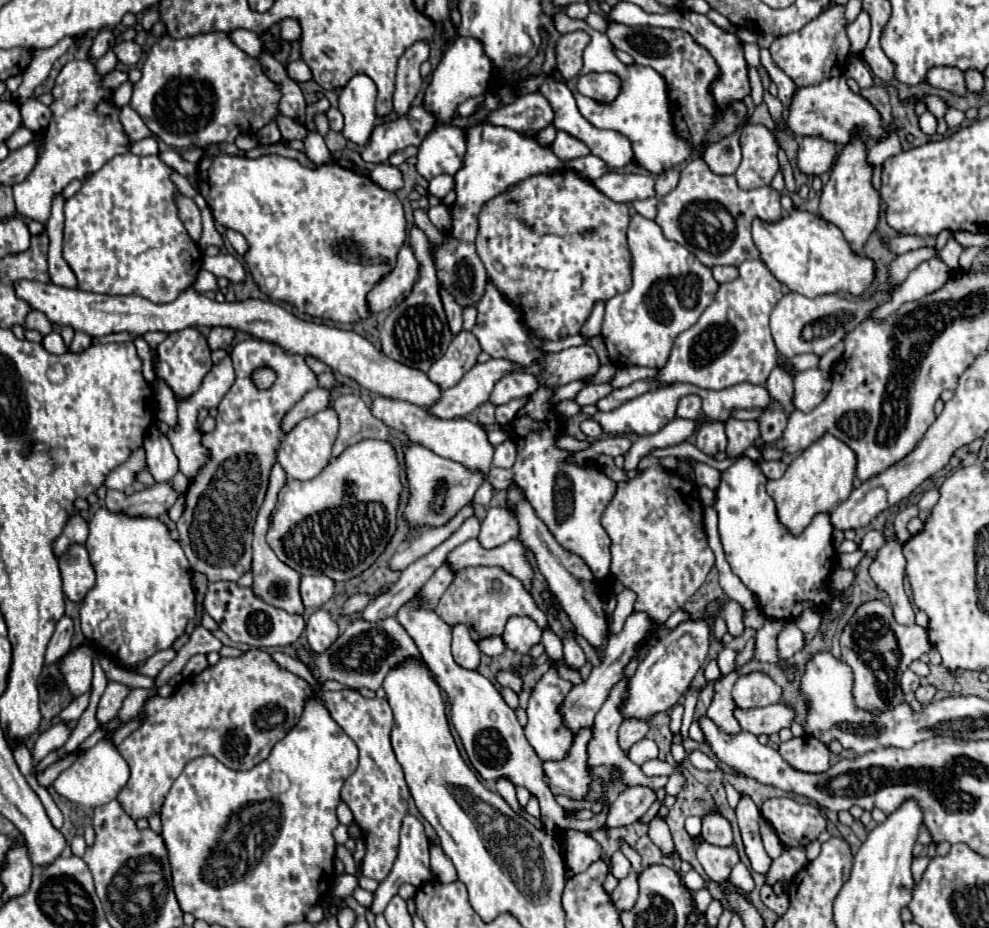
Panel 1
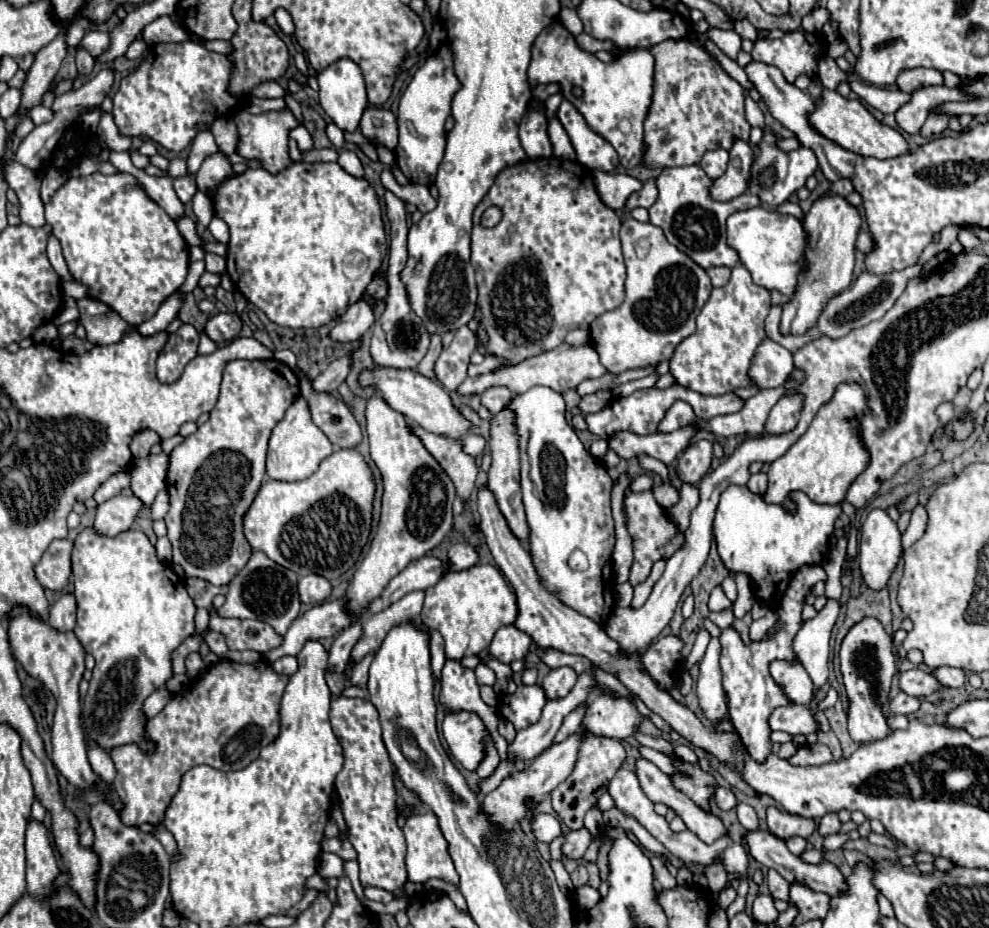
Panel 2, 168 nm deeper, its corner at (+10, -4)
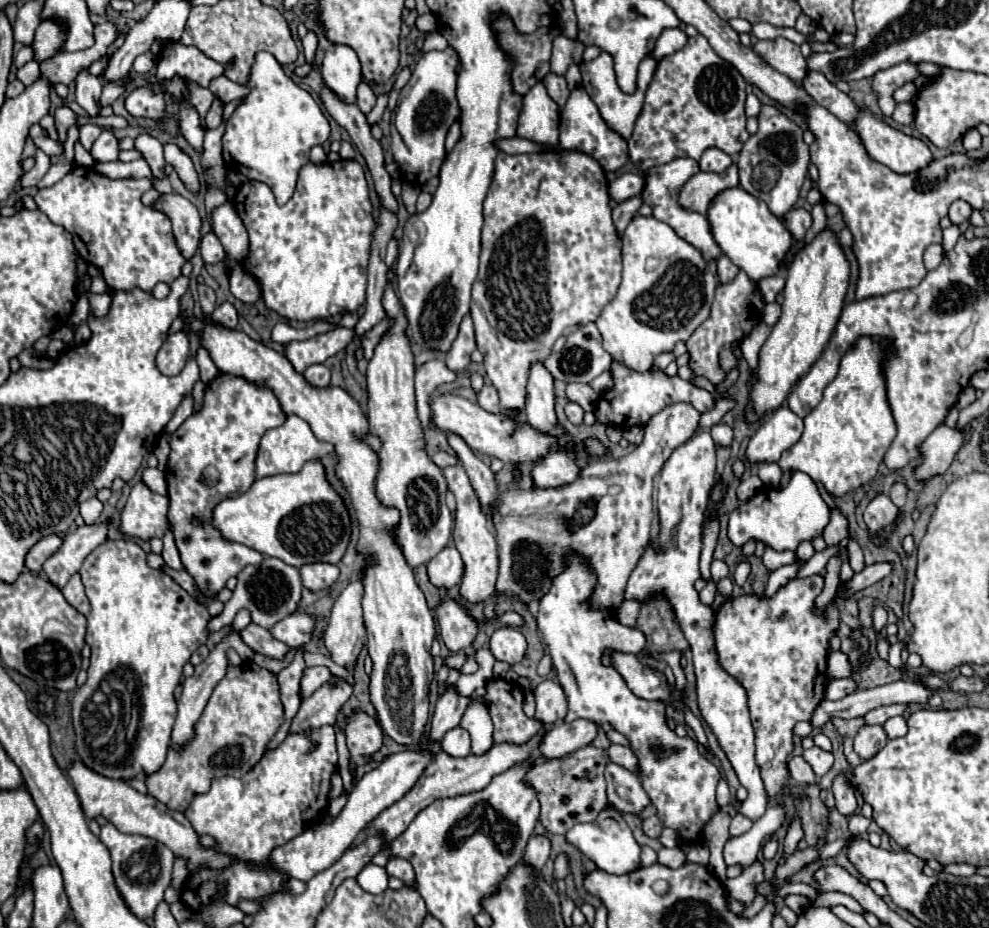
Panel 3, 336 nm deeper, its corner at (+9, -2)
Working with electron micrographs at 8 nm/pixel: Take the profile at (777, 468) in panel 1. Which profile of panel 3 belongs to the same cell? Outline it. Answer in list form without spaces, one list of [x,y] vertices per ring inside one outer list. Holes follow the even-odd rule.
[[[756,475],[748,477],[746,481],[742,481],[742,483],[738,485],[738,491],[736,491],[738,501],[748,501],[748,499],[750,499],[750,497],[754,497],[762,487],[764,487],[764,483],[762,483]]]

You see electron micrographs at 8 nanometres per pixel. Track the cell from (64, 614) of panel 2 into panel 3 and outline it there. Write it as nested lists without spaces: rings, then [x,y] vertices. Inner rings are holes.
[[[74,573],[68,581],[68,585],[62,589],[62,595],[66,597],[66,601],[78,609],[82,615],[88,615],[90,613],[90,603],[88,603],[88,597],[84,593],[84,585],[80,581],[80,573]]]

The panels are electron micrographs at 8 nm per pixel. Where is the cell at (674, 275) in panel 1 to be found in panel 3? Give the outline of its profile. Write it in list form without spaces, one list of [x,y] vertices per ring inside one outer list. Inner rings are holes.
[[[636,215],[622,235],[622,267],[622,283],[618,287],[618,293],[602,309],[596,325],[602,333],[604,349],[612,355],[614,361],[622,361],[634,371],[646,371],[652,367],[654,359],[660,353],[672,351],[678,341],[686,341],[710,317],[716,279],[706,259],[694,245],[678,237],[670,225],[642,215]],[[648,259],[656,259],[658,263],[652,269],[646,269]]]

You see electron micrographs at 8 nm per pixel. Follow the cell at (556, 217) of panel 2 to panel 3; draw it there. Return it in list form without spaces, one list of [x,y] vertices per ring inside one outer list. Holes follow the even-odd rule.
[[[504,151],[498,153],[494,159],[494,175],[488,189],[488,195],[484,199],[484,229],[482,229],[482,255],[480,255],[480,271],[472,285],[472,303],[470,303],[470,315],[474,319],[476,329],[476,343],[480,353],[484,355],[484,367],[488,373],[488,379],[496,387],[500,395],[502,411],[508,413],[508,409],[522,409],[526,399],[526,377],[530,371],[530,365],[534,361],[544,361],[550,355],[550,349],[554,341],[562,335],[566,335],[570,329],[578,325],[586,325],[590,321],[596,321],[598,313],[604,305],[608,305],[614,299],[614,293],[620,285],[620,273],[622,273],[622,257],[620,257],[620,239],[612,223],[612,209],[608,205],[608,181],[604,175],[604,169],[600,163],[582,153],[582,151],[542,151],[542,153],[524,153],[524,155],[508,155]]]

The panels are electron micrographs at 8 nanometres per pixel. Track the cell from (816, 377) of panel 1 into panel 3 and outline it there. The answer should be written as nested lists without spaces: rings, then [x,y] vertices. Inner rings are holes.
[[[786,405],[780,407],[750,437],[750,443],[746,447],[746,461],[754,467],[758,463],[778,463],[782,451],[798,441],[802,429],[802,419]]]

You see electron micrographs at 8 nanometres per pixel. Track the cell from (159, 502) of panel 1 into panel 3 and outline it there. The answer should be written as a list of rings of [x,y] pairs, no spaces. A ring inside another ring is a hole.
[[[84,525],[78,527],[74,533],[62,537],[62,545],[54,551],[42,565],[42,575],[62,589],[70,575],[80,571],[88,553],[92,553],[100,543],[106,539],[106,525]]]

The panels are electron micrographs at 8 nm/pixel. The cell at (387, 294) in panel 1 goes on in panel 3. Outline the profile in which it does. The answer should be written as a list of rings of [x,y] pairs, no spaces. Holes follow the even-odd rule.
[[[340,327],[306,341],[290,341],[288,345],[284,345],[284,355],[290,359],[294,369],[302,373],[306,367],[314,363],[324,363],[328,357],[346,349],[352,335],[354,335],[352,329]]]

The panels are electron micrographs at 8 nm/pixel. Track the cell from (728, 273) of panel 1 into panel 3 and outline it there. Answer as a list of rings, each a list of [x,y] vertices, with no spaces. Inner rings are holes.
[[[720,255],[718,257],[718,275],[720,275],[720,281],[722,283],[732,283],[734,277],[738,275],[738,267],[726,257],[726,255]]]

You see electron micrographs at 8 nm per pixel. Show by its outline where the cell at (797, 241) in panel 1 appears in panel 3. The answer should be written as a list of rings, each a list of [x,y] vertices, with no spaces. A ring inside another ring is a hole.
[[[730,187],[720,191],[712,199],[706,217],[710,221],[712,237],[722,249],[722,253],[736,267],[740,267],[754,283],[758,283],[762,277],[780,273],[780,263],[792,247],[792,235],[784,227],[782,219],[770,213],[762,199],[752,197],[742,187]]]

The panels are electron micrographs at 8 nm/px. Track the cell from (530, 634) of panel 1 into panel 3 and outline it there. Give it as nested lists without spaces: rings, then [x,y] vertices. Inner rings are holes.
[[[500,627],[494,631],[490,639],[490,649],[498,661],[506,661],[508,665],[516,665],[524,659],[526,639],[514,627]]]

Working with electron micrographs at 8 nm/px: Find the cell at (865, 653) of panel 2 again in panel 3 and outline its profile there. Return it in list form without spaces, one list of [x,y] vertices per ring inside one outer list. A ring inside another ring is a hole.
[[[864,725],[854,739],[854,751],[862,761],[866,761],[866,759],[872,759],[886,743],[888,743],[888,737],[882,727]]]

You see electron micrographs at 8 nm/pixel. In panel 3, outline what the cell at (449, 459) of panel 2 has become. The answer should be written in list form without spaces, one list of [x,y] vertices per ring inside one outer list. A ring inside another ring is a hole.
[[[462,465],[446,467],[444,477],[448,481],[448,489],[454,493],[456,503],[458,503],[456,519],[454,519],[454,533],[452,533],[454,545],[464,561],[464,575],[462,575],[458,593],[468,603],[482,603],[494,593],[494,585],[496,585],[496,577],[498,577],[498,547],[496,547],[494,531],[488,527],[490,523],[488,523],[486,515],[482,513],[480,501],[472,489],[470,479],[466,477],[466,471],[462,469]]]

